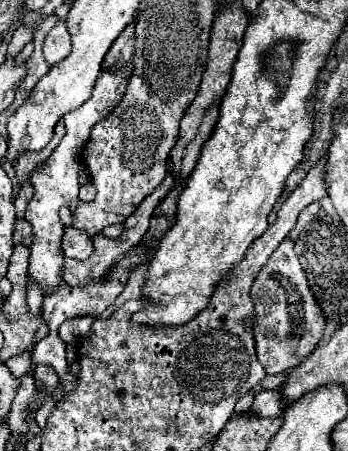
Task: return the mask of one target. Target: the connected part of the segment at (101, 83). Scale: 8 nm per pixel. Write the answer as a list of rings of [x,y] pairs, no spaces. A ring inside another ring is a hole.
[[[135,20],[125,26],[125,30],[117,36],[117,42],[109,48],[109,54],[105,54],[105,66],[97,78],[97,84],[93,88],[93,94],[87,102],[83,102],[77,110],[65,114],[65,136],[57,144],[57,148],[51,152],[47,162],[39,166],[29,182],[33,186],[33,198],[27,204],[25,220],[33,224],[33,244],[31,244],[31,258],[29,258],[29,276],[43,286],[47,294],[55,292],[59,284],[63,284],[61,278],[61,266],[63,266],[63,250],[61,250],[61,238],[65,224],[59,218],[59,208],[75,208],[79,204],[77,192],[77,172],[79,172],[79,154],[89,138],[91,128],[111,114],[111,110],[121,102],[125,88],[129,84],[129,78],[133,74],[133,48],[135,48]]]

